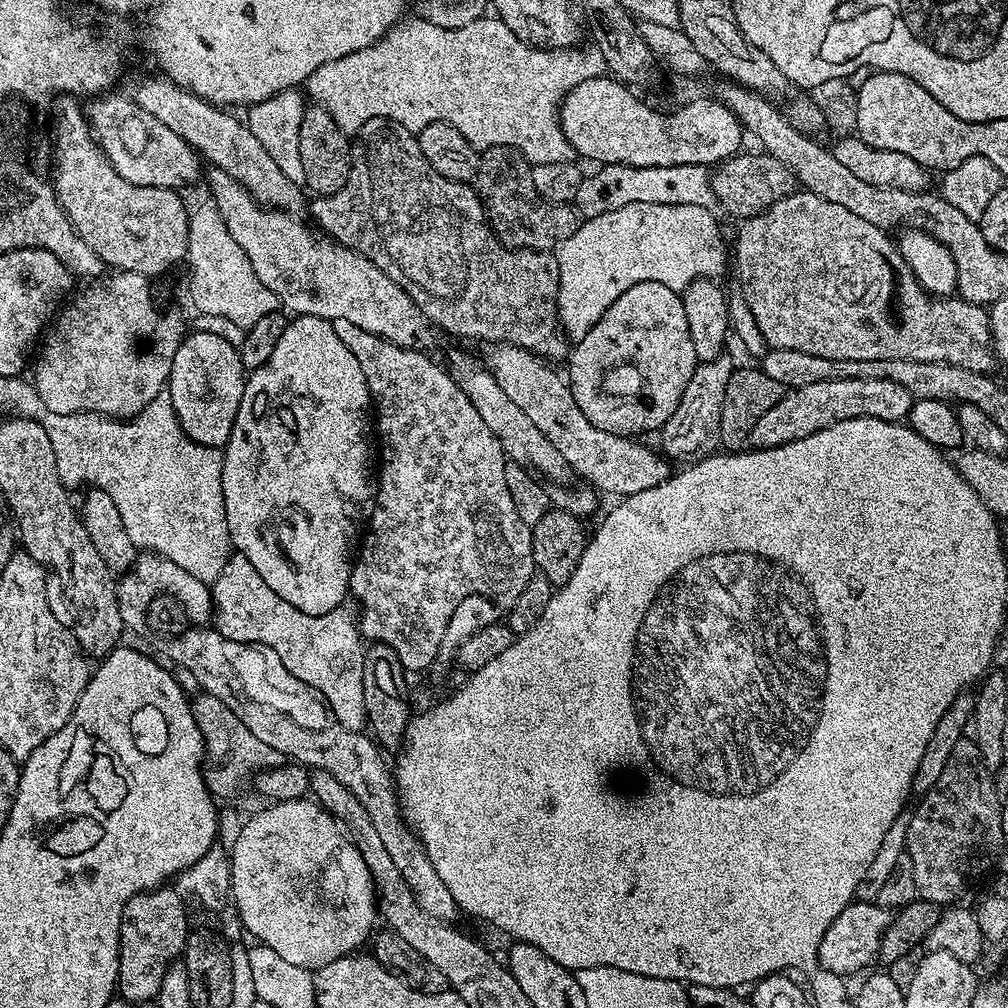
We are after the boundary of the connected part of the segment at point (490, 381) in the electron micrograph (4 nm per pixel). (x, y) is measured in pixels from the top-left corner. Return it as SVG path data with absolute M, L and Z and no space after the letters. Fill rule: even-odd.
M456 356L452 360L450 371L452 379L460 387L462 394L466 394L466 398L474 402L478 414L482 414L482 422L486 422L494 438L498 438L504 455L509 461L532 469L539 475L544 474L548 479L554 481L552 482L554 484L568 482L567 479L572 476L569 464L562 454L551 445L542 430L539 430L538 426L535 426L534 422L507 397L506 392L502 390L502 386L498 386L494 374L487 366L481 361L479 364L472 356Z

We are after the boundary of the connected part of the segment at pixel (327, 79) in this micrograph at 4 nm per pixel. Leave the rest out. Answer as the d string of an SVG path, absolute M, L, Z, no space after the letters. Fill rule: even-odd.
M492 14L470 22L465 28L443 28L442 26L434 26L428 20L408 19L401 19L400 23L395 24L381 40L375 40L370 46L366 46L362 50L354 50L354 54L346 54L334 62L326 62L322 66L318 66L318 70L314 70L314 74L310 77L312 96L316 99L313 101L319 107L327 110L330 118L334 118L334 122L342 131L346 134L355 134L360 131L362 125L370 122L370 118L393 120L404 128L409 128L414 134L419 133L421 128L430 126L434 122L443 122L458 129L462 134L462 138L466 138L466 142L470 142L478 150L493 148L494 146L513 148L515 152L521 152L528 159L528 163L533 166L545 164L546 162L566 162L567 160L575 161L577 159L576 152L570 146L570 142L560 125L560 104L564 101L565 94L570 90L574 90L574 86L578 86L578 82L586 82L586 78L598 78L605 75L604 59L597 48L594 46L587 46L588 48L580 46L571 48L534 48L531 44L522 42L518 38L518 34L514 34L514 30L510 30L510 26L506 26L506 22L502 22Z

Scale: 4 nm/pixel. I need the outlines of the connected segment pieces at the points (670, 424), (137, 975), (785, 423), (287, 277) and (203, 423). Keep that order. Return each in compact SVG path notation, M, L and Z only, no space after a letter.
M728 354L697 363L690 382L686 382L686 391L682 393L682 402L678 402L678 410L670 414L670 418L658 432L659 447L669 461L677 460L680 466L691 466L713 455L721 447L722 398L726 398L726 382L730 382L733 371L734 363L732 364Z
M172 886L137 892L126 906L122 906L120 969L116 979L119 999L128 1000L134 1006L157 999L167 968L183 957L190 931L187 910L186 901Z
M842 378L813 382L811 386L787 389L782 399L774 402L774 406L770 406L770 410L766 410L766 414L754 422L747 443L753 449L777 448L850 418L878 418L894 424L907 417L913 403L910 390L886 378Z
M209 167L206 180L207 176L208 188L212 191L211 203L223 214L224 225L230 230L234 242L238 242L246 258L250 258L250 266L254 266L258 282L262 282L262 286L266 286L270 294L279 298L281 305L289 313L292 311L296 316L317 316L330 321L346 318L349 322L354 322L354 326L362 326L362 330L380 336L400 348L416 350L424 346L420 344L431 342L434 328L428 317L412 301L410 294L406 294L406 290L402 290L402 286L398 286L398 282L390 279L381 268L374 266L374 262L354 249L347 248L345 244L337 244L335 240L325 238L315 231L312 233L302 221L296 220L300 218L295 215L265 208L241 184L234 182L234 178L226 174L226 170Z
M189 331L178 346L178 354L174 354L174 362L170 366L170 378L166 385L166 390L170 394L170 402L174 406L174 414L184 433L197 444L223 449L230 438L234 418L242 402L245 379L246 369L244 363L240 361L237 345L233 341L231 344L226 337L219 336L216 332Z

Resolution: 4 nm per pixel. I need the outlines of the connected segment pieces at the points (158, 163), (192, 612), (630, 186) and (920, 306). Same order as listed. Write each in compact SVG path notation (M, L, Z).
M104 94L87 101L86 124L92 139L104 151L104 157L121 178L136 186L177 190L184 190L199 176L201 179L202 160L195 148L174 134L170 126L154 118L154 114L146 114L146 110L142 110L142 106L135 104L127 95L112 95Z
M141 551L135 564L119 577L116 597L125 629L144 630L149 598L169 595L181 603L188 626L179 635L169 637L163 644L167 656L196 680L201 691L222 700L266 746L278 750L287 759L306 768L334 775L362 803L371 825L377 831L386 854L402 874L418 906L438 921L453 923L460 911L449 887L442 882L425 846L405 821L396 794L395 779L375 739L363 731L352 731L342 726L326 703L312 688L306 686L282 663L270 646L262 643L234 642L214 628L194 628L213 619L212 590L194 574L170 562L157 552Z
M606 164L595 170L594 174L589 173L579 184L574 201L574 206L583 219L622 209L635 202L702 206L709 210L717 205L712 188L712 172L707 165L634 167L629 164Z
M797 190L786 198L774 202L762 214L751 216L743 221L736 232L736 248L734 244L734 268L740 271L738 283L742 289L742 297L752 314L754 322L761 331L762 338L768 348L782 350L802 350L802 354L818 354L818 358L834 358L835 360L849 360L850 362L870 362L871 360L913 360L914 362L938 362L950 366L962 366L962 370L991 373L997 367L996 354L992 351L992 331L990 330L989 309L971 304L959 298L945 298L925 292L921 284L916 281L912 268L902 258L897 243L892 240L887 231L863 218L837 206L834 202L826 202L826 198L818 198L818 194Z

